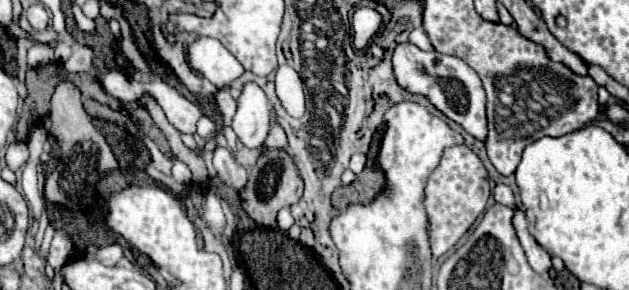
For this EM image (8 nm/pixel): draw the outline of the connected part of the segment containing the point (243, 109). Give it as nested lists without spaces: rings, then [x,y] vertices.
[[[249,82],[245,84],[237,102],[237,112],[231,120],[231,128],[247,148],[261,148],[269,134],[269,102],[265,92]]]

